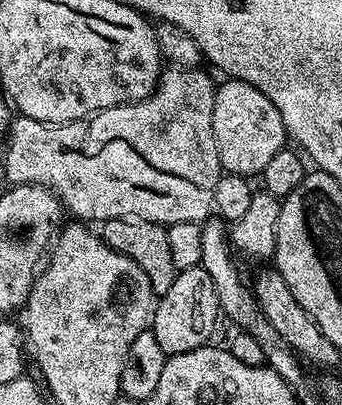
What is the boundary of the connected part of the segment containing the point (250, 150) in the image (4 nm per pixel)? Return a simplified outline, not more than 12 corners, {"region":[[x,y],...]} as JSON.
{"region":[[227,78],[212,133],[223,172],[261,176],[287,146],[272,101]]}

